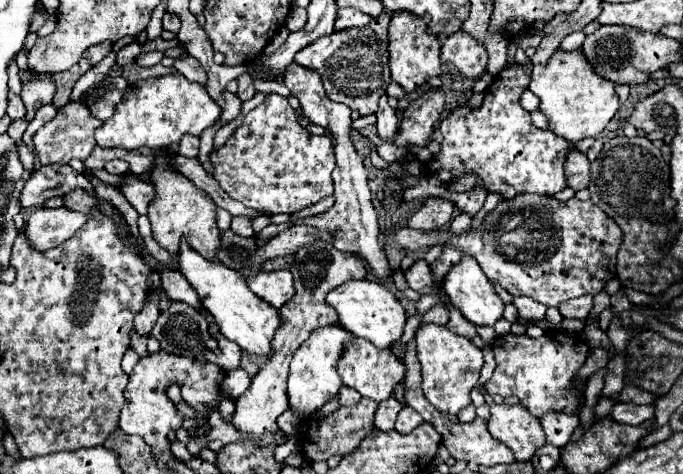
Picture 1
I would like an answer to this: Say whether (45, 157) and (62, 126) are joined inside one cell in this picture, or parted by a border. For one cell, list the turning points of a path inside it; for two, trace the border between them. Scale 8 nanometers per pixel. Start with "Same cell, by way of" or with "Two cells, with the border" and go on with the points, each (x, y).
Same cell, by way of (40, 145), (52, 126)

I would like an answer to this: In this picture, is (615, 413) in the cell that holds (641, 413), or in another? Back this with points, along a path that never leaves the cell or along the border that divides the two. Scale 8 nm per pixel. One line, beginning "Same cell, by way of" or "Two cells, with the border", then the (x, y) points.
Same cell, by way of (641, 416)

